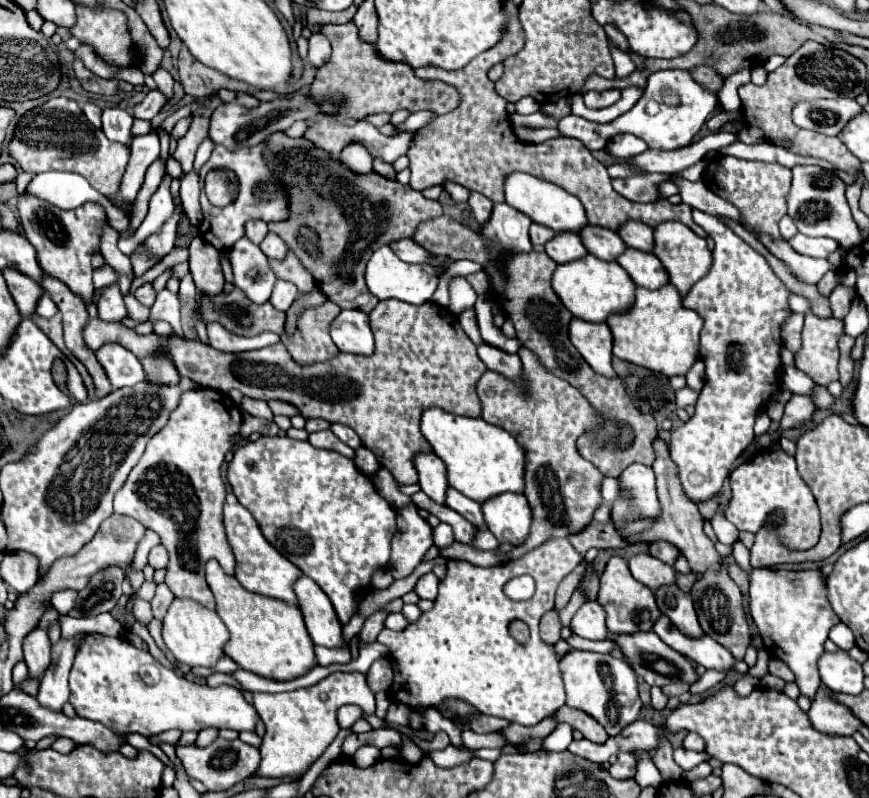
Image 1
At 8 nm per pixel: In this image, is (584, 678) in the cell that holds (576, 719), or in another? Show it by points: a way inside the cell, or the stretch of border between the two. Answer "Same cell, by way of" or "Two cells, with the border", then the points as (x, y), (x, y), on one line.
Two cells, with the border (566, 703), (572, 708), (580, 709), (583, 710), (583, 713), (590, 714), (603, 728)

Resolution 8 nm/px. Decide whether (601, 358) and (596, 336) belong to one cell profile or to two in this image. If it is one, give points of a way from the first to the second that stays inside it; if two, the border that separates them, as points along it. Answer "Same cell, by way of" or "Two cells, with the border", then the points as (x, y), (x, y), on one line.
Same cell, by way of (593, 348)

